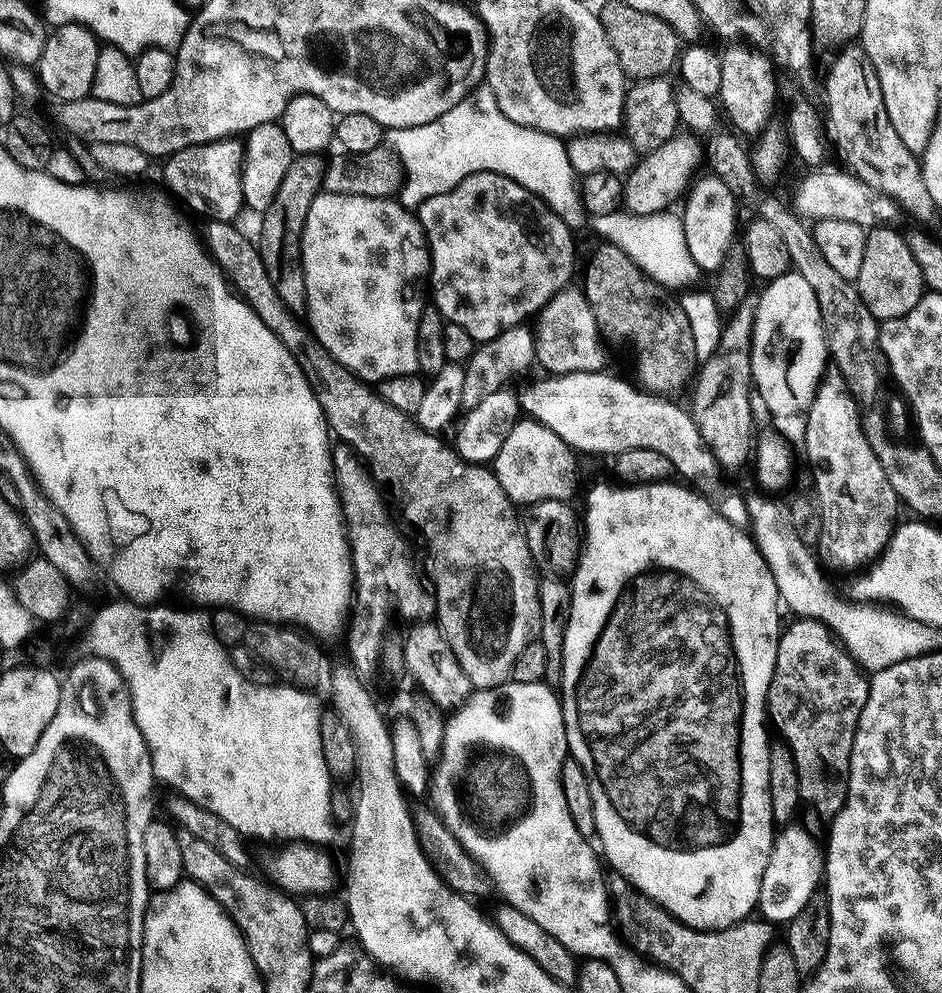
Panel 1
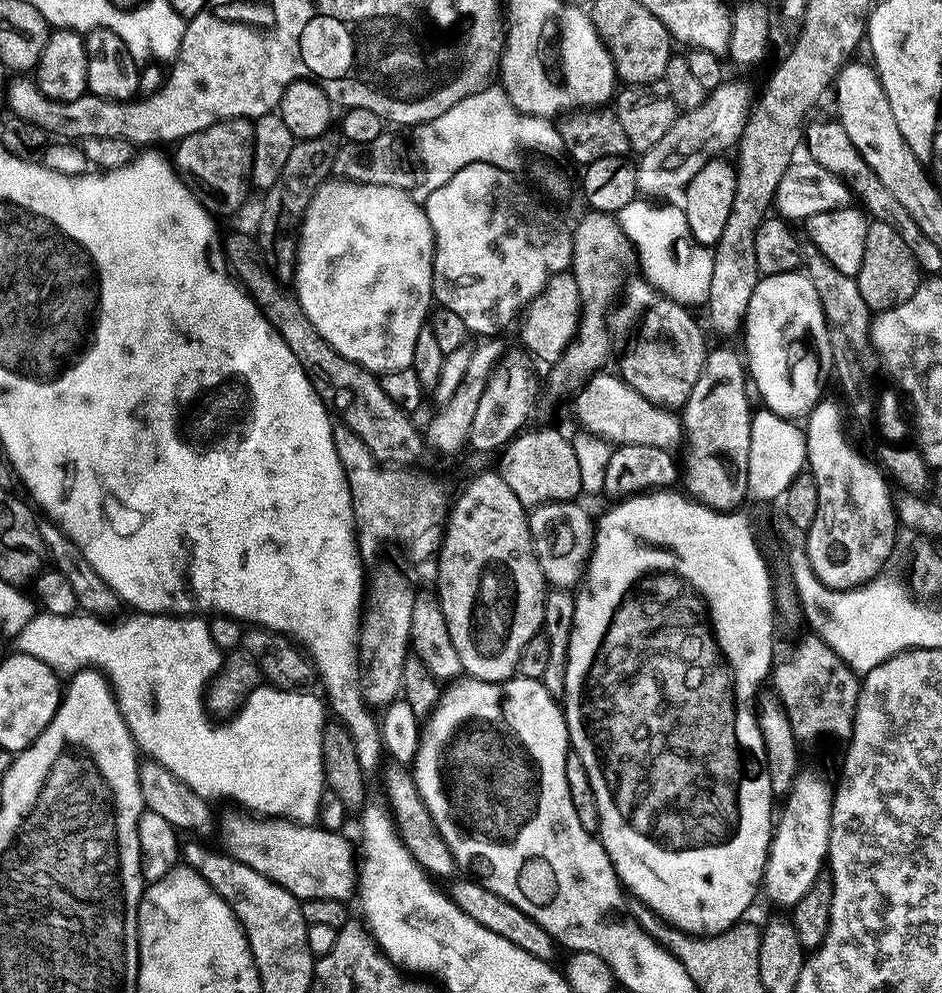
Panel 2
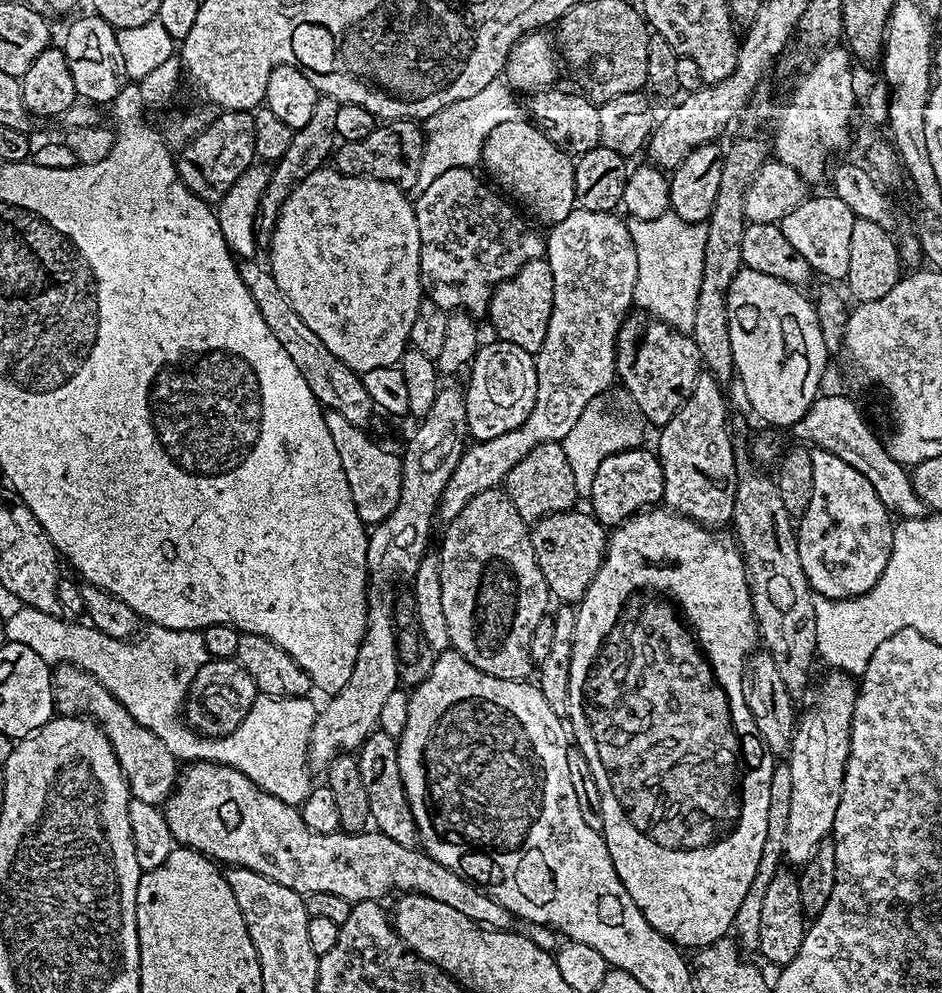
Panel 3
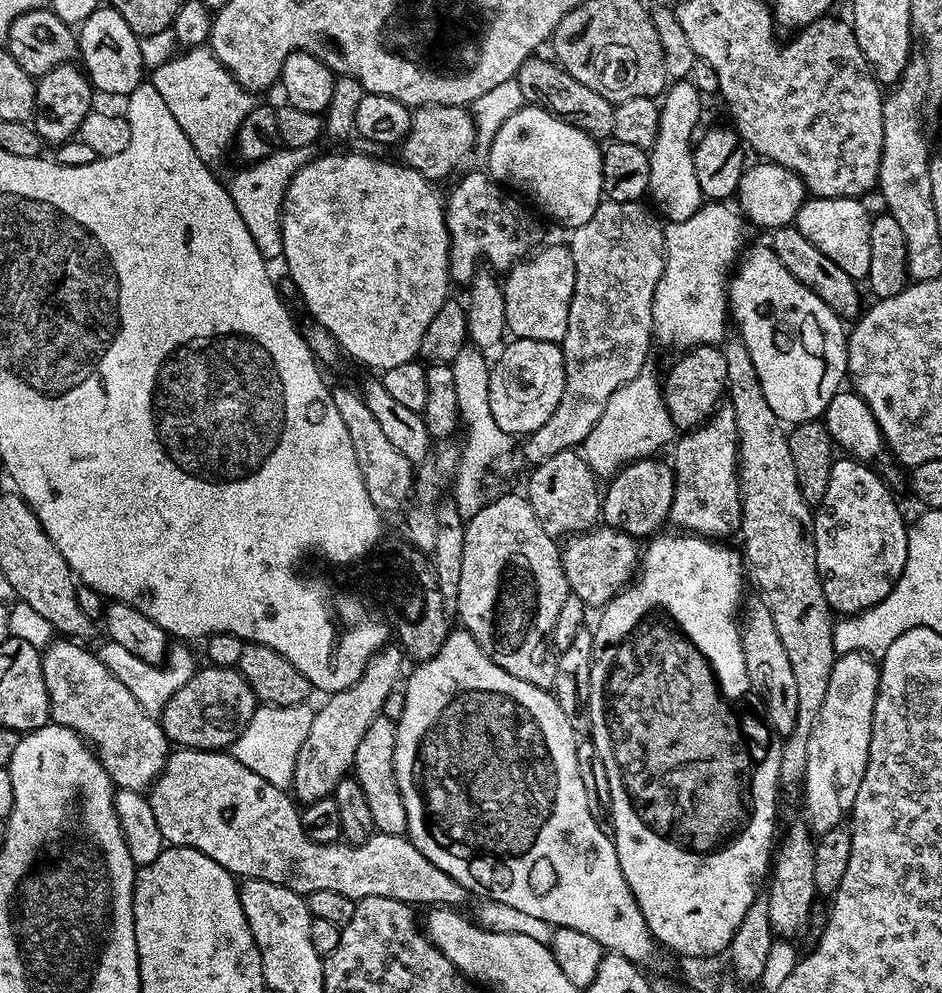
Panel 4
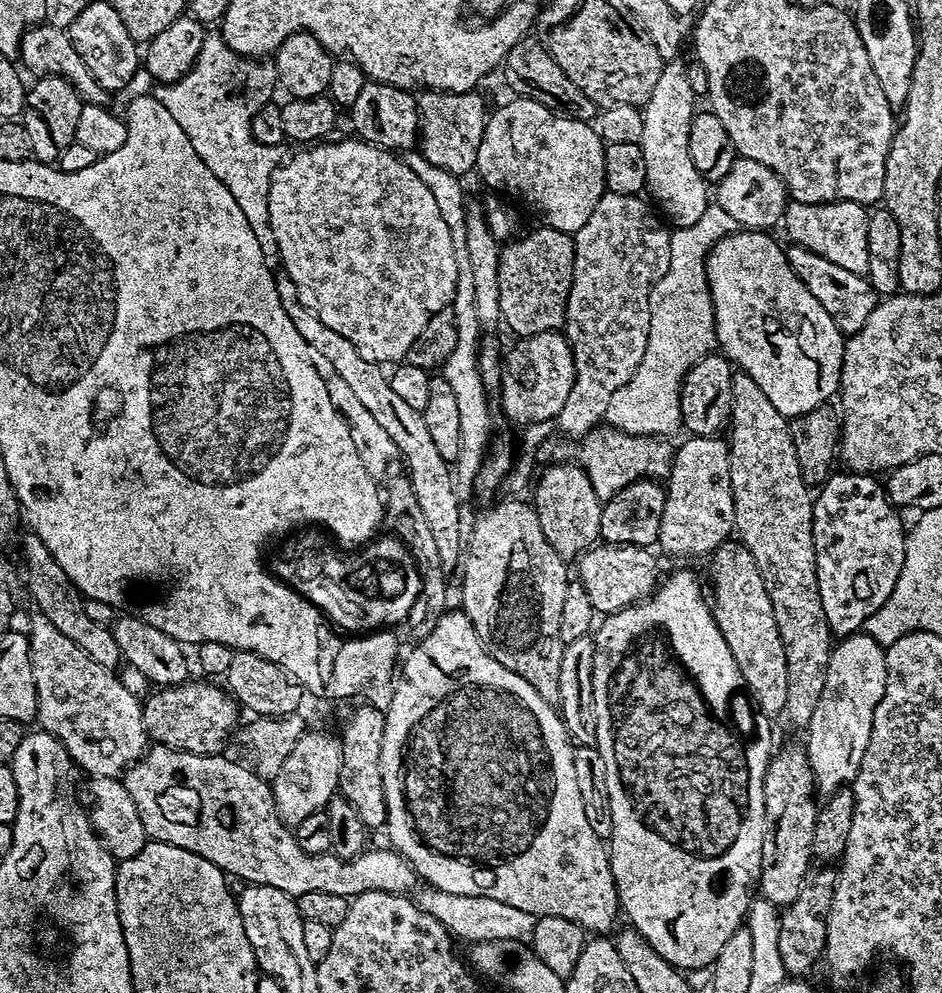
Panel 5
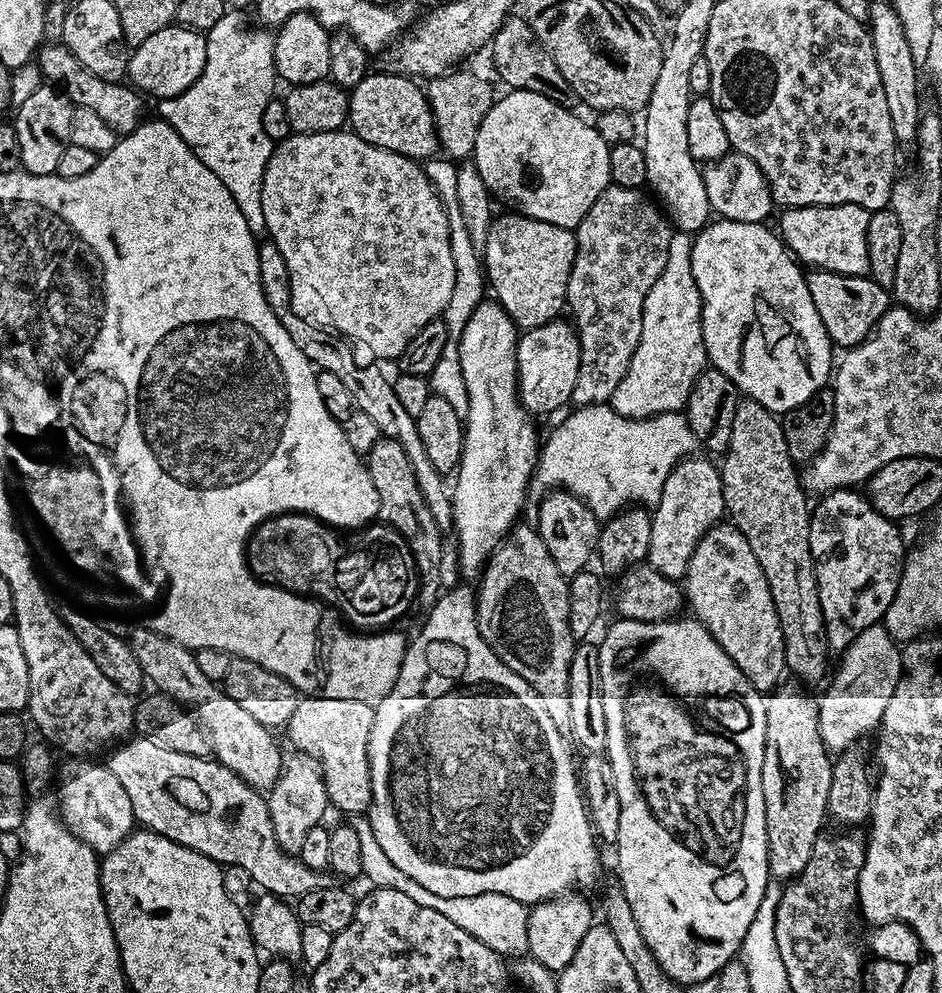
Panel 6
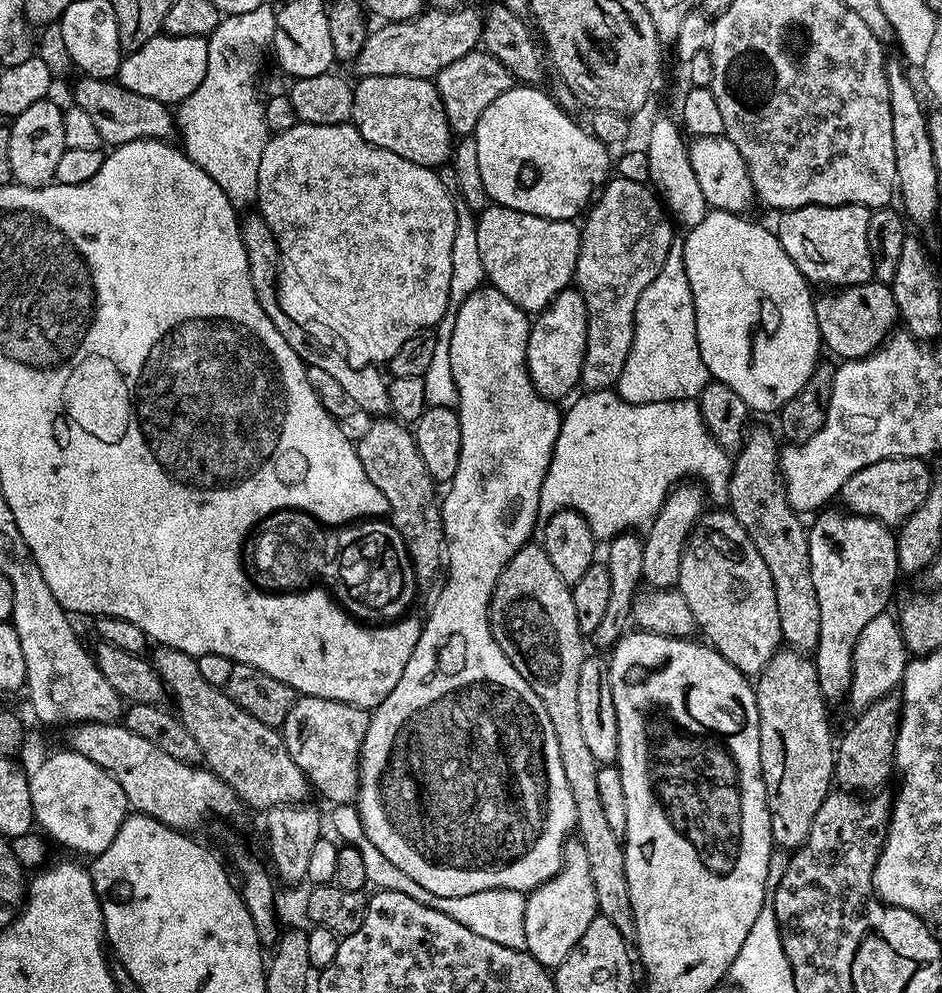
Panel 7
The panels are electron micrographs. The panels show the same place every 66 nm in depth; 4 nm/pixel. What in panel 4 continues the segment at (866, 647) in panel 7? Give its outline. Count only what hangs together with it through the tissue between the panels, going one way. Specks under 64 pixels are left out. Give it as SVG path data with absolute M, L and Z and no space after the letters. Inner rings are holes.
M846 652L835 657L830 670L829 686L826 698L818 712L817 720L810 731L809 745L806 748L806 770L802 781L804 790L804 812L806 823L813 833L828 832L837 827L843 816L847 817L856 801L858 786L862 786L862 774L866 774L866 762L870 754L870 730L874 702L878 692L880 670L877 661L863 652Z

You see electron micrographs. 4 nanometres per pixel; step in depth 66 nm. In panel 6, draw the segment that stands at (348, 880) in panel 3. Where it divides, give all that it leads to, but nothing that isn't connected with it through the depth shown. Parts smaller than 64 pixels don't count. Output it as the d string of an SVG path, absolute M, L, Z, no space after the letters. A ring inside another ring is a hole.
M143 738L125 739L117 743L107 756L106 766L110 774L118 778L122 790L126 790L126 795L130 797L135 823L147 831L162 834L198 854L209 856L221 866L233 864L236 868L244 868L245 874L252 876L253 882L261 884L264 887L261 889L270 896L299 898L310 890L318 890L329 884L329 877L324 877L323 871L307 868L295 855L284 852L282 846L278 846L278 838L274 838L274 822L270 822L267 799L214 758L207 755L192 757L190 754L165 750L157 743Z

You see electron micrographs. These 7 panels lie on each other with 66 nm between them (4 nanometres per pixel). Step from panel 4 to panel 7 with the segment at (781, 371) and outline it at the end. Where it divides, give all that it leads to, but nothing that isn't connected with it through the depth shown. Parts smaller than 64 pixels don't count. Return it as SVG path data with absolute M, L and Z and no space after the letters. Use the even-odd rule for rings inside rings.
M708 210L702 222L698 226L687 229L686 238L683 237L684 245L684 265L686 266L686 278L690 278L690 294L694 298L694 318L696 319L696 337L698 338L698 350L702 354L702 362L706 362L706 370L709 377L718 383L724 383L734 390L742 398L749 410L756 412L779 413L783 405L790 401L799 391L806 386L818 361L821 359L822 341L818 330L818 318L816 317L816 302L813 289L810 287L808 279L801 274L798 266L782 250L780 239L776 237L775 231L771 227L763 228L760 224L755 224L752 220L747 220L747 215L734 212L718 212Z

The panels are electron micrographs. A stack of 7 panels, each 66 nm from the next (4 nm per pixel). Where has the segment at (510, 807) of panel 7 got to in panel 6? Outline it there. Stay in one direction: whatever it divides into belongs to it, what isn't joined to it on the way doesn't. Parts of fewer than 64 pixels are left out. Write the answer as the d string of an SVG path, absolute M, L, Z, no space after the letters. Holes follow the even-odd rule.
M485 299L470 314L458 339L468 411L462 424L464 449L454 476L456 485L453 483L450 488L452 528L456 532L460 572L466 579L475 581L492 553L521 519L524 491L532 480L536 455L539 452L541 455L542 440L536 437L536 424L532 421L535 419L524 409L516 391L518 329L510 314L495 299ZM470 587L456 588L453 592L445 591L440 599L436 601L434 607L428 611L426 619L419 625L420 633L416 637L411 637L410 643L404 649L404 661L402 662L402 670L398 674L398 682L394 682L394 686L390 690L390 694L383 696L375 705L376 713L374 714L374 727L370 730L370 742L368 743L368 765L370 766L370 786L372 787L372 805L369 806L366 817L372 824L375 838L378 840L379 846L387 858L390 858L394 866L402 870L409 878L414 878L421 886L426 886L426 890L430 890L433 894L440 894L443 898L461 898L466 895L480 895L487 892L494 894L509 895L510 898L516 899L518 902L531 906L533 904L543 904L546 900L552 900L555 896L565 895L576 883L580 883L582 887L588 888L596 880L596 875L602 872L602 865L598 855L597 837L594 835L592 821L588 819L588 810L584 803L582 789L578 783L578 768L574 763L572 765L572 756L568 753L569 741L558 730L558 726L554 726L554 721L550 718L546 706L542 702L542 698L538 695L527 682L518 674L514 674L514 670L510 670L510 666L498 658L498 654L494 654L494 650L482 638L482 634L476 625L476 593Z

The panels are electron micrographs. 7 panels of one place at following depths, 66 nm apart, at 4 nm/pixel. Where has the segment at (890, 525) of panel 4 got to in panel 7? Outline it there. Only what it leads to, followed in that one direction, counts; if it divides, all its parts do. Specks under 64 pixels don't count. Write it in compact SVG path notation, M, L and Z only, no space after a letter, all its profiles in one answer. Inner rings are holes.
M844 510L828 511L821 511L815 517L817 520L810 524L807 534L810 578L814 578L814 594L818 594L818 646L814 653L814 663L824 699L833 702L832 700L843 701L848 695L848 687L852 684L852 659L858 634L862 634L862 629L889 607L887 604L891 602L892 591L896 588L898 565L896 538L889 525L871 520L869 516L857 516Z

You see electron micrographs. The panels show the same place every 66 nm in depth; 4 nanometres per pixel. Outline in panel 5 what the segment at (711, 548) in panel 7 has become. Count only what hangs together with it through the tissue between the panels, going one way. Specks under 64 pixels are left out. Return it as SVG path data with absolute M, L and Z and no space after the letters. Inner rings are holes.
M739 542L719 544L711 553L711 560L712 596L710 592L710 607L712 617L716 620L718 630L722 630L722 638L726 638L726 646L730 646L730 654L734 654L734 662L738 662L738 670L744 679L744 687L750 693L755 707L765 717L779 717L787 700L786 650L782 646L782 638L778 634L778 622L774 622L774 606L770 606L770 594L766 594L762 574L758 574L758 566L754 562L750 550L746 550L744 545Z

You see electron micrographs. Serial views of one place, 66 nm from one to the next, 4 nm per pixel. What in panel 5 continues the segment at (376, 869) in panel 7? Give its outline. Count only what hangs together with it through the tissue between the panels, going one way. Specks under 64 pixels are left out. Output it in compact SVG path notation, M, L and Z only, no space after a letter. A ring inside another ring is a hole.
M424 886L415 891L414 899L420 909L438 918L457 939L462 938L472 944L513 943L521 942L522 939L525 941L531 937L536 927L537 919L529 912L485 896L450 894Z

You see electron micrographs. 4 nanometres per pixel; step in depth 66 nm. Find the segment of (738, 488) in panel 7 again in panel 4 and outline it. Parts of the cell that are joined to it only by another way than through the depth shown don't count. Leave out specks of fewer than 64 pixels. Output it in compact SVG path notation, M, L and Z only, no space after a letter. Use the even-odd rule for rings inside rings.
M735 343L723 345L722 351L728 363L726 396L732 399L730 411L736 421L740 480L738 536L744 539L742 556L760 591L757 592L759 599L770 610L774 630L778 630L778 638L782 638L798 695L794 726L779 747L779 785L790 790L799 787L804 779L810 731L826 698L830 670L837 655L832 642L834 616L824 597L820 575L816 572L816 550L812 546L809 528L810 505L799 492L788 437L776 429L777 418L764 401L750 354L743 343Z

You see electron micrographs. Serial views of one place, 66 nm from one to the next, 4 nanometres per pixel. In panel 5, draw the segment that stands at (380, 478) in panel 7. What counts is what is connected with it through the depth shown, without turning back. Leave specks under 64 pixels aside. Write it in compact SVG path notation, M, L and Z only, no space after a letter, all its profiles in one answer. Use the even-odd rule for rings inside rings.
M407 475L387 477L388 496L386 492L386 511L383 523L388 524L387 531L396 539L404 543L410 550L410 554L416 563L416 569L420 572L420 590L414 606L408 611L407 627L414 630L415 639L421 640L440 621L447 611L448 590L444 582L445 565L441 562L441 555L438 553L438 545L434 537L430 535L430 526L426 526L426 518L422 515L422 509L418 506L418 498L414 498L414 490L410 486Z

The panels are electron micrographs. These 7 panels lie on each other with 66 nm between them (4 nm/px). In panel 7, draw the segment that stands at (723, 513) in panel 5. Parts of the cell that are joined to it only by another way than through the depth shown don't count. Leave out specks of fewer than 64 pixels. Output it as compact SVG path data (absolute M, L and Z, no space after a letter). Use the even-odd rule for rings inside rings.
M681 482L668 493L664 505L658 510L658 514L652 519L642 539L644 549L642 550L642 574L643 583L650 588L676 588L678 585L678 574L684 547L688 541L688 535L692 528L699 522L706 511L704 505L706 492L699 483Z

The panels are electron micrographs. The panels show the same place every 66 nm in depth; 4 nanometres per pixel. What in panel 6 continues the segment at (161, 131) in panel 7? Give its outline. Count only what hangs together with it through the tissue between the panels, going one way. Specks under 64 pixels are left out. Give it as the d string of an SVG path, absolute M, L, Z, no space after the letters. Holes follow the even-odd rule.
M63 42L45 43L37 51L34 60L39 65L43 79L49 85L63 92L75 107L85 108L98 114L98 118L102 118L102 122L106 122L106 126L110 126L110 130L117 134L133 132L145 119L144 103L146 100L137 89L124 82L103 80L101 76L90 74L90 70L86 70L82 62L78 62L78 58L70 54L70 50Z

